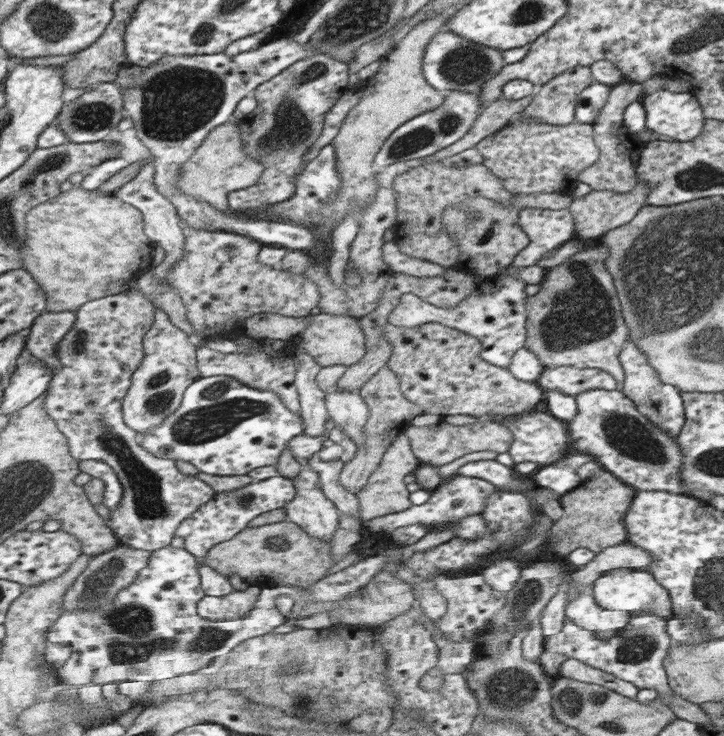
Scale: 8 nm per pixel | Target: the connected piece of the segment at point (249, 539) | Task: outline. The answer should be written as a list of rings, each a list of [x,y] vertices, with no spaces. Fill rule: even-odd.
[[[341,516],[341,530],[335,532],[331,542],[321,542],[317,538],[311,538],[305,530],[301,530],[297,524],[291,522],[277,522],[277,524],[263,524],[263,526],[249,526],[243,534],[235,536],[229,542],[217,544],[205,558],[199,558],[199,566],[211,566],[213,570],[221,572],[227,580],[237,574],[245,574],[245,580],[249,584],[263,582],[265,578],[275,580],[279,584],[291,584],[291,586],[309,586],[313,580],[325,578],[329,568],[341,558],[345,558],[353,548],[363,548],[365,540],[361,538],[359,530],[361,524],[355,524],[349,516]]]

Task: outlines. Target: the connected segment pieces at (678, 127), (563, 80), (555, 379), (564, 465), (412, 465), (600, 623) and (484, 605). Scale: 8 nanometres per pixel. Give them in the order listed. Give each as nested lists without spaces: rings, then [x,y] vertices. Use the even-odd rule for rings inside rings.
[[[659,90],[641,96],[641,104],[647,114],[647,128],[653,130],[653,134],[665,134],[675,142],[697,138],[707,122],[699,100],[691,92],[673,94],[669,90]]]
[[[573,68],[557,74],[551,82],[543,84],[531,104],[519,112],[519,118],[549,126],[569,126],[575,122],[575,108],[579,94],[593,84],[589,68]]]
[[[557,366],[551,370],[543,370],[537,378],[537,384],[541,390],[559,392],[571,398],[577,398],[579,394],[591,392],[591,390],[615,390],[617,380],[613,376],[601,372],[601,370],[589,370],[589,368],[573,368],[573,366]]]
[[[575,450],[569,452],[561,462],[541,468],[531,480],[537,484],[537,488],[551,488],[559,496],[565,496],[569,490],[573,492],[583,482],[577,474],[577,468],[589,462],[595,462],[595,456]]]
[[[395,432],[391,436],[389,448],[381,456],[381,462],[379,462],[377,470],[367,478],[365,488],[359,494],[355,494],[355,498],[359,500],[359,516],[361,516],[363,522],[373,520],[373,518],[379,518],[379,516],[385,516],[385,514],[403,512],[403,510],[407,510],[407,508],[413,506],[411,500],[409,500],[409,492],[405,490],[403,476],[411,474],[419,466],[419,460],[411,452],[411,444],[409,442],[411,440],[407,438],[405,432]]]
[[[591,588],[577,590],[577,594],[569,600],[569,604],[565,608],[565,618],[569,618],[573,624],[577,624],[585,630],[595,632],[595,636],[599,636],[599,638],[615,636],[629,622],[627,612],[601,608],[593,598]]]
[[[443,572],[443,574],[435,576],[433,590],[447,598],[447,614],[439,620],[437,632],[441,638],[447,638],[451,642],[471,640],[475,636],[475,632],[481,630],[481,626],[485,626],[485,622],[489,618],[493,618],[493,614],[497,610],[503,608],[503,600],[505,600],[505,592],[499,592],[493,586],[489,586],[485,576],[479,576],[479,574],[465,574],[465,576],[447,578],[447,574]]]

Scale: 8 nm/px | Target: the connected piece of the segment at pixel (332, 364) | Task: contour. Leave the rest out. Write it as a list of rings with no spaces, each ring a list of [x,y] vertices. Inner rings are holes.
[[[317,314],[311,316],[309,328],[303,330],[301,336],[291,338],[291,346],[301,344],[301,348],[313,356],[315,364],[321,364],[321,372],[317,374],[317,388],[321,392],[329,392],[335,388],[337,380],[343,376],[343,372],[359,362],[367,354],[367,344],[365,344],[365,334],[357,328],[357,322],[349,316],[329,316],[329,314]]]

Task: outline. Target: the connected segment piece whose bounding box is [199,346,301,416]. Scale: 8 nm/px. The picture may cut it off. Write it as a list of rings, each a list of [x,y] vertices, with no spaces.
[[[199,348],[199,368],[201,368],[201,378],[215,378],[215,376],[225,376],[233,378],[241,384],[247,384],[251,388],[263,390],[263,392],[273,392],[277,398],[297,416],[301,414],[301,404],[299,404],[299,394],[297,388],[293,388],[293,374],[295,374],[295,364],[293,358],[269,358],[261,348],[253,354],[223,354],[213,348]]]

